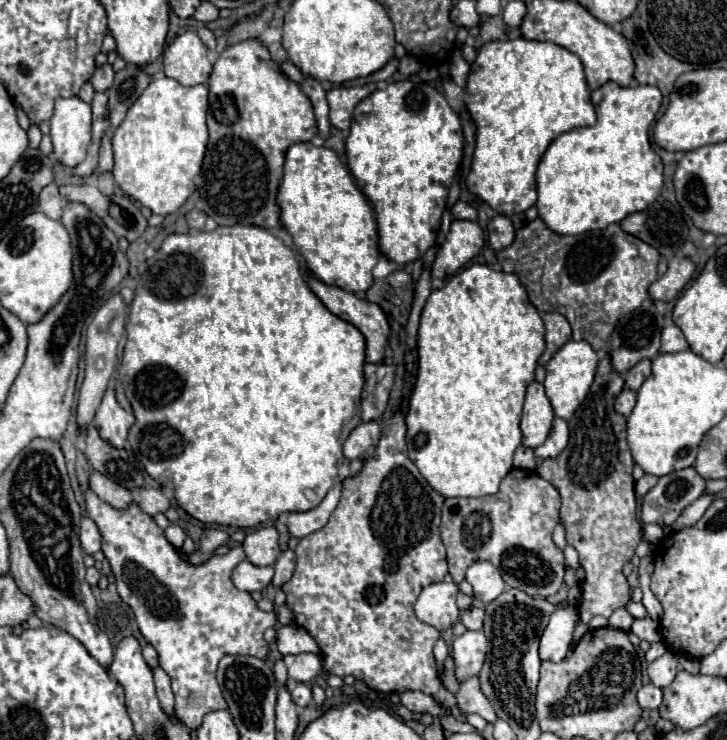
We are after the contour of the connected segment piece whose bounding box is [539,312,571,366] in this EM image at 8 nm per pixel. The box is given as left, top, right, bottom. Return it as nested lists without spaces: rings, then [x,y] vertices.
[[[543,312],[541,314],[543,322],[545,322],[545,342],[547,342],[547,348],[545,352],[541,354],[539,358],[539,364],[545,366],[549,362],[549,358],[565,344],[571,340],[571,328],[569,328],[569,322],[565,320],[565,316],[557,314],[557,312]]]

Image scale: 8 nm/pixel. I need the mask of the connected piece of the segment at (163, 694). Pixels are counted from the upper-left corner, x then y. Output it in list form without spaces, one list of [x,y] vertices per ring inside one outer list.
[[[153,668],[153,678],[157,686],[157,698],[167,716],[173,716],[173,692],[171,692],[171,680],[165,674],[163,668]]]

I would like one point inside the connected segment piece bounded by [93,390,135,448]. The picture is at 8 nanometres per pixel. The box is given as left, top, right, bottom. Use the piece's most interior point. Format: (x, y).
(113, 423)

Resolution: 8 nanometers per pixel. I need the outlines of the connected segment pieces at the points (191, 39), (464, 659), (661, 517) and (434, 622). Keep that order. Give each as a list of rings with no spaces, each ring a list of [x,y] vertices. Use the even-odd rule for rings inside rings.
[[[185,32],[175,38],[163,52],[165,76],[175,78],[183,86],[205,84],[211,74],[211,62],[207,60],[207,46],[195,32]]]
[[[467,630],[463,636],[453,640],[451,658],[455,662],[455,678],[467,680],[469,676],[477,676],[481,672],[487,650],[487,638],[483,632]]]
[[[683,468],[661,476],[657,486],[643,498],[641,518],[643,522],[669,526],[693,500],[705,492],[705,478],[695,468]]]
[[[437,582],[427,586],[415,602],[417,618],[429,626],[435,626],[437,630],[453,626],[459,622],[459,610],[455,606],[457,594],[459,586],[455,582]]]

